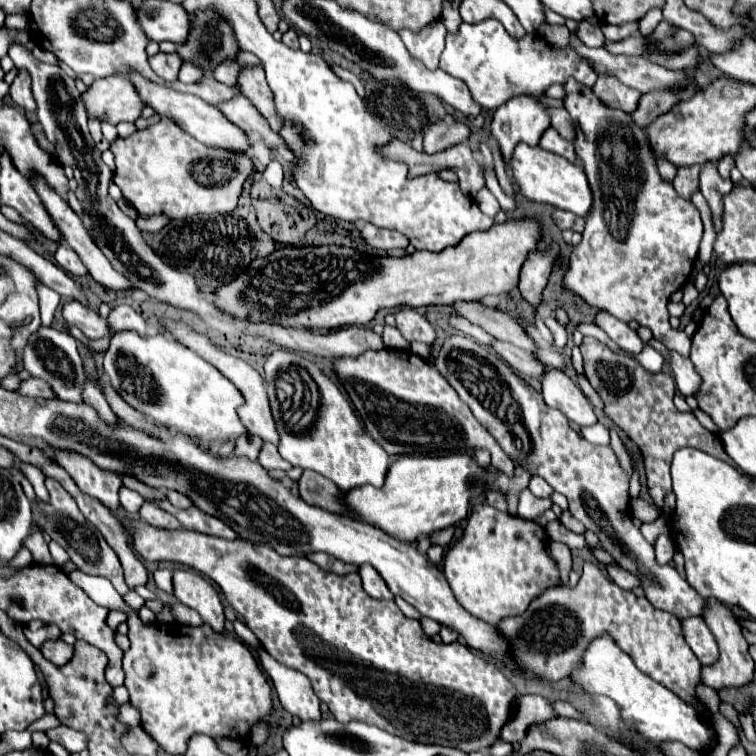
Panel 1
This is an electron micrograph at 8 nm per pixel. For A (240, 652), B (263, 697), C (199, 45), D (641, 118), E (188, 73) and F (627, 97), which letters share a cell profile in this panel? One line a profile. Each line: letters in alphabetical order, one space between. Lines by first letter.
A B
C
D
E
F

